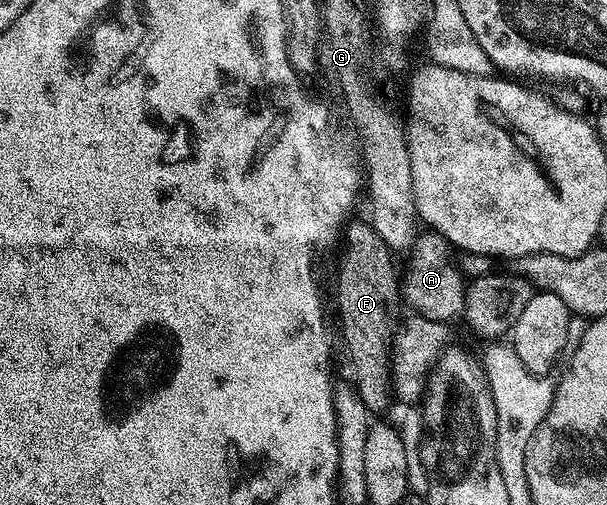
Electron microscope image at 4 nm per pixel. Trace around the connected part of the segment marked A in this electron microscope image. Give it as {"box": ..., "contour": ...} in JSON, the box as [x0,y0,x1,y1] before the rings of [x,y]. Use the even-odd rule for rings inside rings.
{"box":[402,229,465,324],"contour":[[[428,229],[417,234],[410,247],[412,256],[408,264],[402,267],[402,299],[405,304],[412,306],[411,310],[417,315],[426,317],[435,323],[447,324],[464,310],[465,276],[458,266],[457,260],[452,260],[453,248],[448,240]]]}

